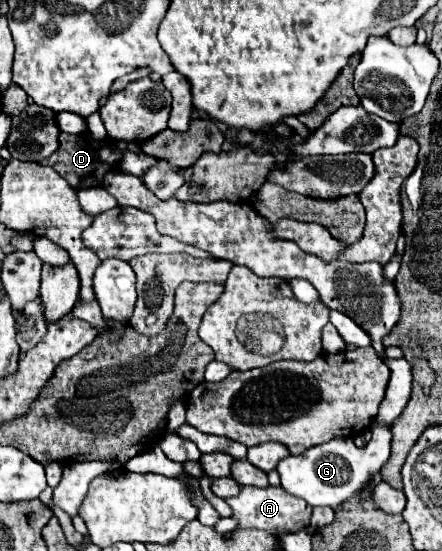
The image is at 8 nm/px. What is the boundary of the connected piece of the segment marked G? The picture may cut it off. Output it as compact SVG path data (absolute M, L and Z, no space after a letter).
M385 426L373 428L373 438L365 448L357 448L349 438L335 438L331 442L313 446L307 454L287 456L279 462L277 472L281 476L281 486L297 498L303 498L311 506L331 506L337 508L357 492L361 492L369 480L381 470L389 458L391 430Z

